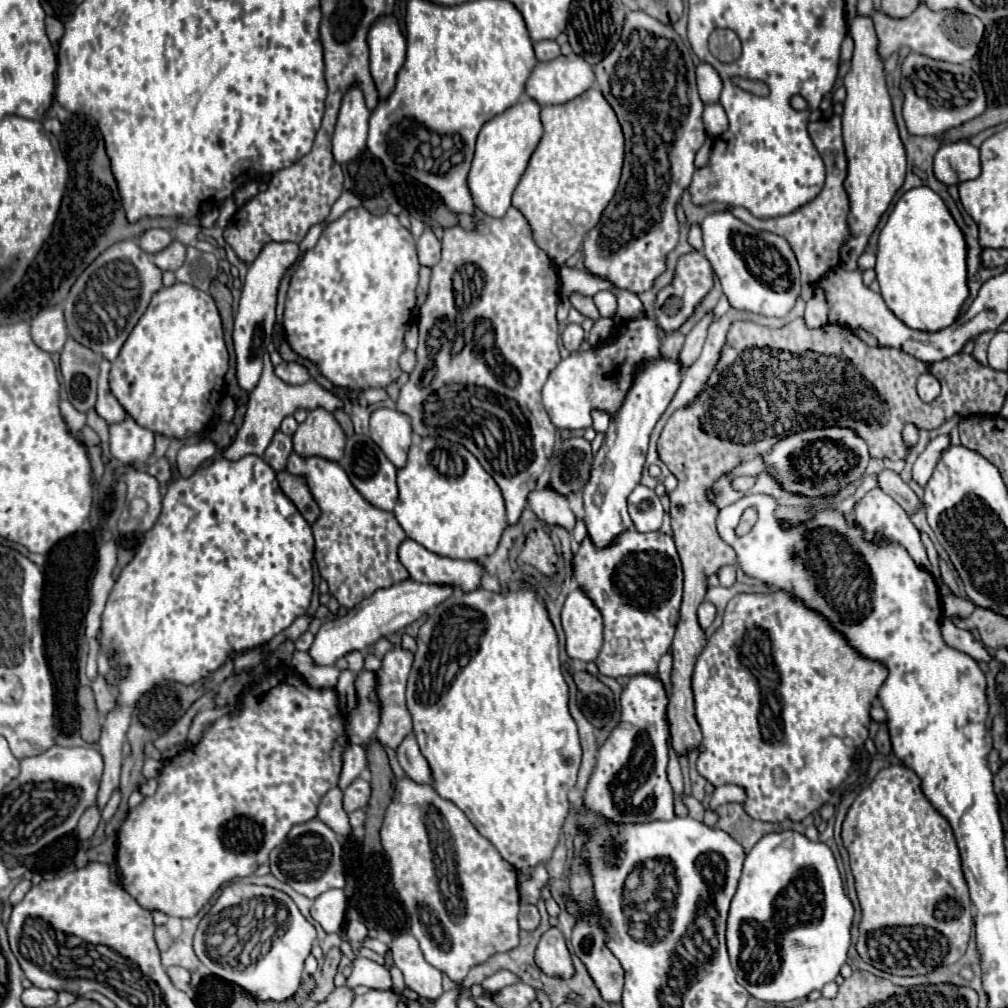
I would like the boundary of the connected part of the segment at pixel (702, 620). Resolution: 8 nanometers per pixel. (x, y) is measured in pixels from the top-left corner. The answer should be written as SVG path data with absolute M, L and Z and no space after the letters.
M703 601L701 605L699 605L699 625L703 627L703 629L707 629L713 621L715 621L715 615L717 615L717 609L715 609L715 605L713 603L709 603L709 601Z

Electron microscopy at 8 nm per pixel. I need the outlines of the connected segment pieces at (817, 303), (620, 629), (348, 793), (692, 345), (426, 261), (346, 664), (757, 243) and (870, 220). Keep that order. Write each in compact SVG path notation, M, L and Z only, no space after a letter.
M815 287L815 297L809 299L805 307L805 325L809 329L819 329L827 325L827 303L817 287Z
M625 531L623 535L619 535L619 539L615 539L611 547L605 549L597 549L589 539L585 539L579 545L579 551L573 559L573 567L579 587L593 599L593 603L597 605L597 609L605 619L603 647L595 661L599 673L607 677L639 675L639 673L655 675L661 655L667 653L671 647L683 597L683 569L673 537L665 533Z
M357 777L345 791L343 791L343 809L345 811L355 811L355 809L365 809L369 795L371 795L371 787L365 779Z
M707 311L697 323L695 327L689 331L687 339L685 339L685 345L679 353L679 361L683 367L689 367L701 353L701 347L703 347L703 341L705 341L705 335L707 335L707 329L709 325L713 323L713 311Z
M425 229L425 233L419 237L419 241L417 241L417 253L419 253L421 265L433 267L435 263L439 263L441 241L435 237L435 233L431 229Z
M359 651L345 655L343 659L339 659L339 669L351 669L355 673L361 673L363 671L363 655Z
M727 209L709 213L703 223L705 257L715 269L723 293L735 309L753 311L767 317L783 317L799 297L799 265L789 243L769 231L759 231L733 217Z
M855 17L849 23L849 35L855 41L851 69L845 75L847 99L843 103L843 141L847 155L847 177L845 193L849 197L849 215L847 215L847 241L841 245L843 267L849 271L859 269L857 259L865 253L869 245L869 235L875 231L881 215L887 211L895 193L905 181L905 149L899 139L899 131L893 119L891 97L885 87L883 61L877 55L877 37L873 21L869 17Z

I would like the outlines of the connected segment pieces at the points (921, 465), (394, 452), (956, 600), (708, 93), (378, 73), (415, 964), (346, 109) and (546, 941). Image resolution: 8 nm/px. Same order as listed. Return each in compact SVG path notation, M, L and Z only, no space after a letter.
M939 435L937 439L933 439L927 449L917 457L915 465L913 465L913 479L919 485L925 485L935 469L935 463L939 461L939 455L943 451L943 447L949 445L949 435Z
M377 409L371 415L371 439L381 447L387 459L397 467L403 469L407 463L409 447L411 447L411 423L407 415L399 415L395 409Z
M943 595L941 605L943 605L945 617L959 617L959 619L969 617L975 609L975 605L969 599L963 599L963 597L957 597L957 595Z
M709 63L697 65L697 87L699 97L705 105L719 103L719 97L723 91L723 81L713 65L709 65Z
M393 15L377 19L369 31L371 49L371 75L379 93L379 99L387 99L397 83L397 73L405 63L405 37Z
M409 931L397 933L389 943L389 949L395 965L403 971L405 985L409 989L417 991L421 997L427 999L437 999L443 993L441 971L425 961L419 949L419 941Z
M351 85L343 97L333 135L333 157L337 163L347 163L365 149L369 117L371 111L365 105L363 91L359 85Z
M555 927L543 933L535 953L535 961L543 969L543 973L547 973L549 977L571 979L575 975L575 967L571 961L571 953L565 945L563 933Z

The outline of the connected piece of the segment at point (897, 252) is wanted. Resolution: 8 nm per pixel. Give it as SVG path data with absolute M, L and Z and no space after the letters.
M929 187L907 191L895 203L879 233L877 281L887 307L911 329L939 331L951 327L969 297L967 243L943 199Z

